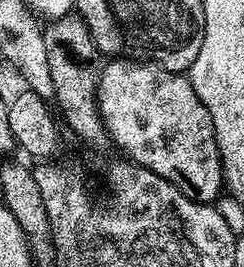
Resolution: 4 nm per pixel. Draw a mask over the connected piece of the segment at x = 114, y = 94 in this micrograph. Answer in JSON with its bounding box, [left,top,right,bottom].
[97,58,223,204]

